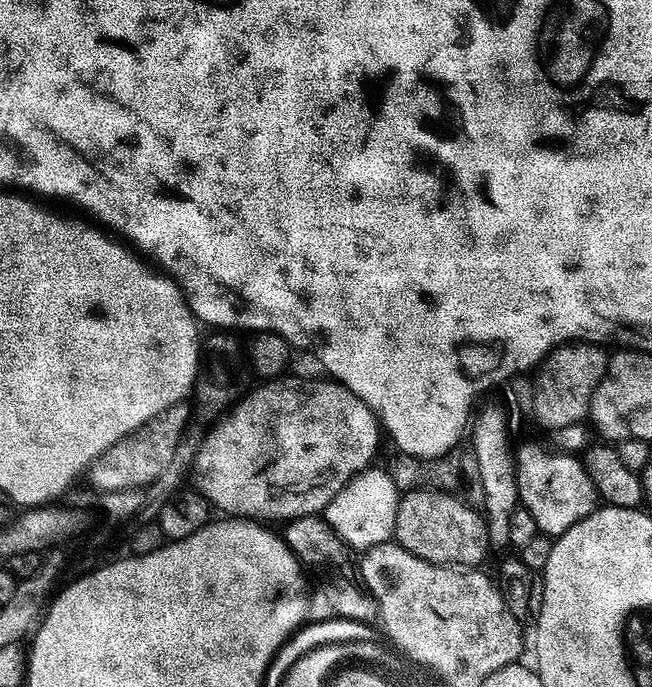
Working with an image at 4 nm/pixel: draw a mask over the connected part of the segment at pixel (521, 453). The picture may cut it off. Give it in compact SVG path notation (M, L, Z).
M524 444L515 449L516 485L519 503L534 518L537 529L549 538L562 535L570 526L582 522L598 507L595 482L588 469L567 451L547 452L540 444Z

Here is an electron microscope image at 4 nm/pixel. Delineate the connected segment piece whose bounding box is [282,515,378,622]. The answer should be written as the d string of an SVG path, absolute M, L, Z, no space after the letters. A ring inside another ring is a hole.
M319 515L299 516L283 525L282 539L305 569L316 571L324 587L324 600L333 608L337 617L348 620L371 621L377 615L376 599L360 576L360 569L347 544L336 535L328 521ZM352 556L353 560L352 560Z

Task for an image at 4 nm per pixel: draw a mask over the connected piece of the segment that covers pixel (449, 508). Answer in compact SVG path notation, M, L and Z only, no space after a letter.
M430 488L401 495L394 540L410 554L431 564L445 566L480 566L484 555L490 551L488 521L483 515L459 496L450 492L434 492Z

